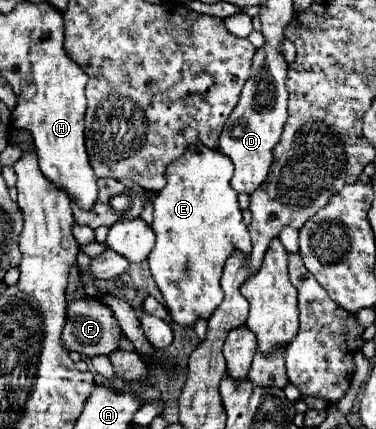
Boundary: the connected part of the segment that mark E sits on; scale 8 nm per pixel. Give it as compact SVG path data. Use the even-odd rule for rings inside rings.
M198 146L196 150L186 150L182 158L172 162L166 170L166 188L154 196L154 232L156 244L148 254L152 276L166 300L170 316L182 326L192 326L196 318L208 318L222 302L224 294L220 288L220 274L226 258L232 250L238 249L245 256L252 249L248 226L244 224L242 210L238 206L238 192L232 188L232 160L218 150Z

